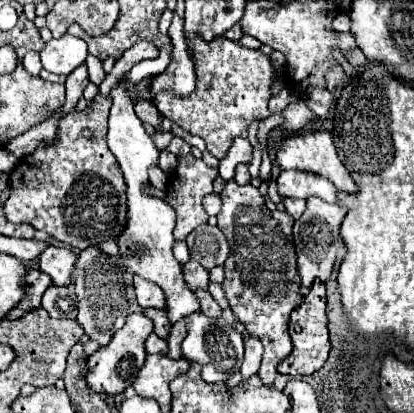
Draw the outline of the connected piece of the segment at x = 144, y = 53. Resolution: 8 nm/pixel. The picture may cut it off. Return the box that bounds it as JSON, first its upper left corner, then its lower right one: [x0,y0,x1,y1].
[100,40,158,94]

